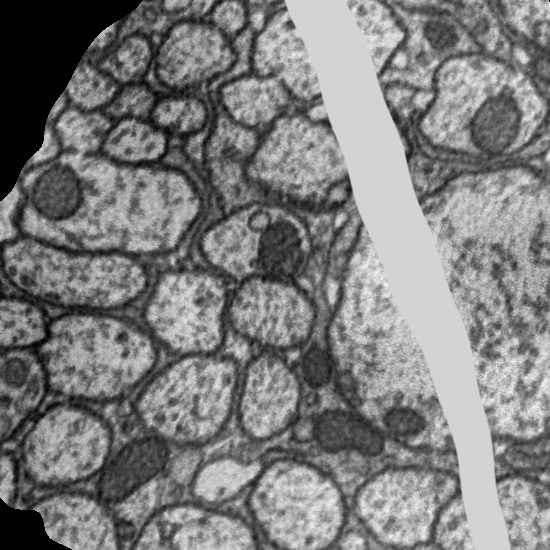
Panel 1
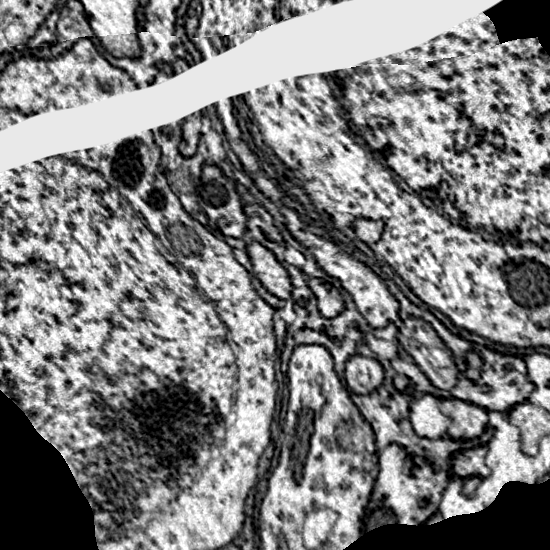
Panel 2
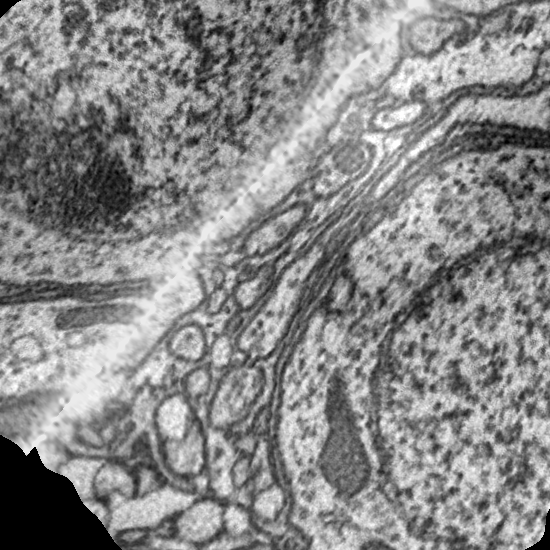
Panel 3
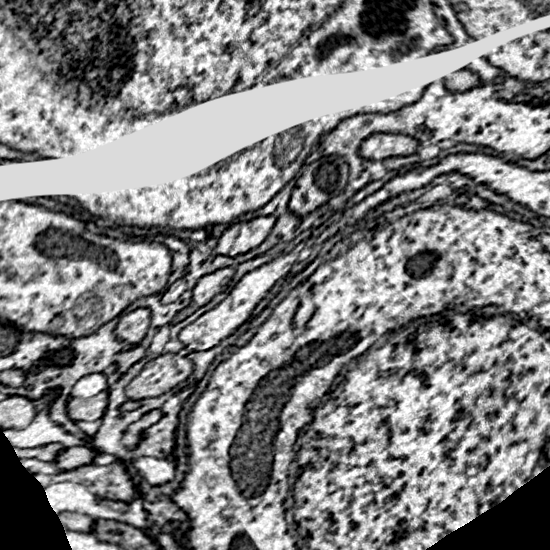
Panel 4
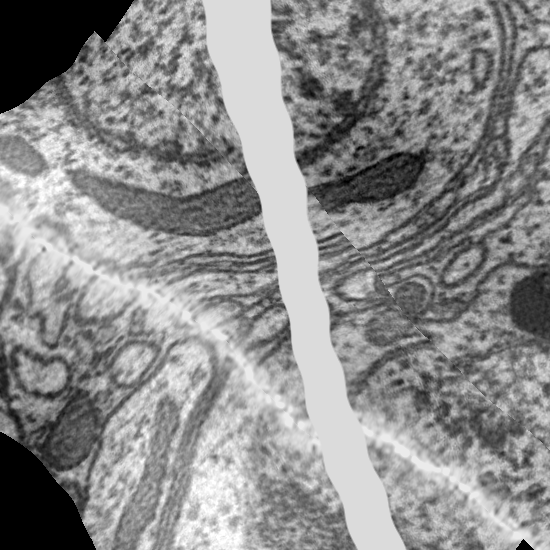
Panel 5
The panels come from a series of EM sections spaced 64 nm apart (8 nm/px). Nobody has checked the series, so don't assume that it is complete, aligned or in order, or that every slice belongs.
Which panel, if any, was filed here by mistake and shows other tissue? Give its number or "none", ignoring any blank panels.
1

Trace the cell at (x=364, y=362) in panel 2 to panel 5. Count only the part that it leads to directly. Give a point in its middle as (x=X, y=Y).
(x=129, y=363)

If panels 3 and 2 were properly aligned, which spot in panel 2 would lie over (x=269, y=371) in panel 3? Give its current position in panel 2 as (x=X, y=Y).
(x=414, y=310)

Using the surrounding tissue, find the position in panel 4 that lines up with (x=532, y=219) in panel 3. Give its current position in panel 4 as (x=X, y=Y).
(x=502, y=285)

